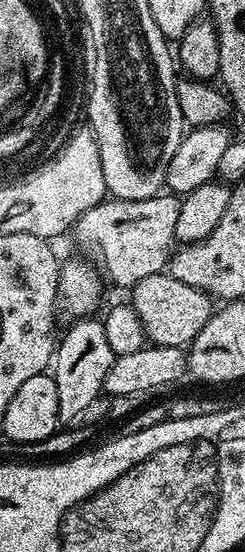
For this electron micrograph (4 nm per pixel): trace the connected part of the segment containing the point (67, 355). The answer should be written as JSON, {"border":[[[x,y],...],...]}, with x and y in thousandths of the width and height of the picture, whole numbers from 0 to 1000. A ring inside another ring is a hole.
{"border":[[[322,576],[273,603],[253,603],[224,632],[216,679],[233,699],[233,743],[241,764],[290,772],[302,761],[355,754],[367,732],[400,717],[424,716],[420,694],[445,663],[461,663],[469,641],[429,605],[429,591],[404,576]]]}

